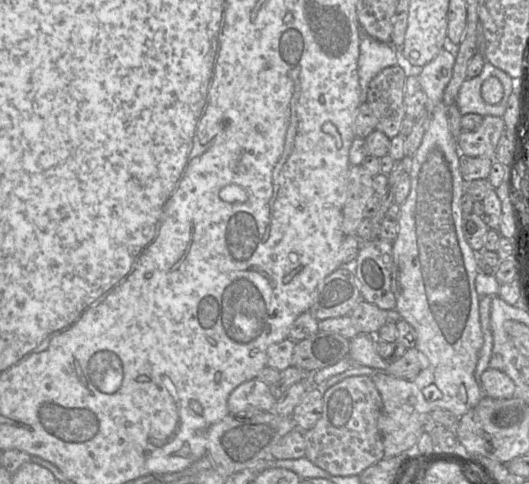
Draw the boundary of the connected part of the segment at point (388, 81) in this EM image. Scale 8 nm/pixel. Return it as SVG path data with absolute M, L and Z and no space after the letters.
M398 65L384 68L369 83L365 102L369 105L377 119L375 130L384 133L390 140L399 134L400 126L405 117L404 90L406 75Z

